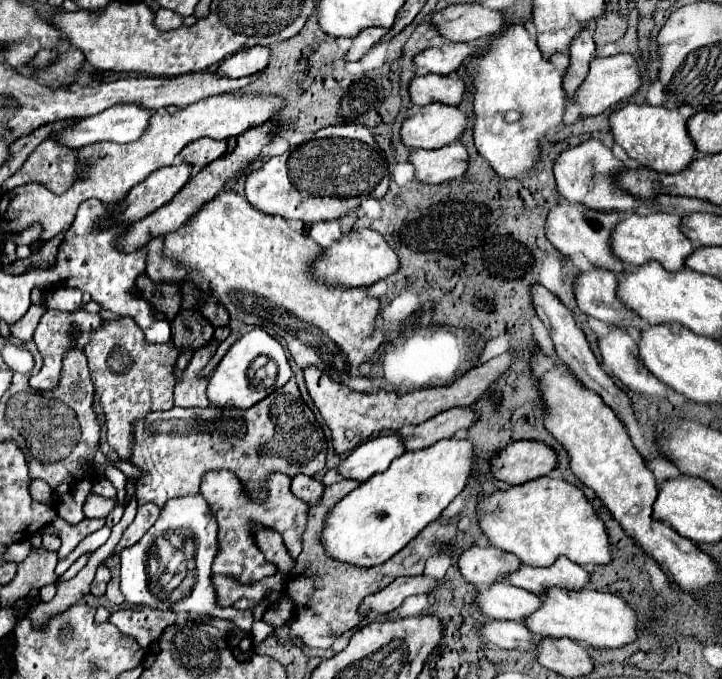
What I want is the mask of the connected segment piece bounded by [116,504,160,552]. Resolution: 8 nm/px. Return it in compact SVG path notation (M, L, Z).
M142 504L138 506L138 514L136 514L136 520L126 528L126 532L122 534L120 542L116 544L116 550L124 550L124 548L130 548L132 544L136 544L148 530L150 526L156 522L160 514L160 508L156 504Z

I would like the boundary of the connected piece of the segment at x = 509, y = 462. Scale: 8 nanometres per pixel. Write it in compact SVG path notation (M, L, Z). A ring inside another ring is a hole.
M520 440L508 444L500 456L492 456L490 470L496 480L508 484L524 484L538 476L546 476L556 468L556 454L542 442Z

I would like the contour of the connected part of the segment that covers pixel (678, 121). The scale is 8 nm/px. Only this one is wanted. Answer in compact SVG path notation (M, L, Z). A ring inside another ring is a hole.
M628 102L622 108L614 110L608 122L614 142L623 147L630 158L642 160L642 164L652 164L656 172L676 174L688 166L688 160L694 160L698 154L692 138L686 132L686 118L680 116L676 110L668 110L666 106Z

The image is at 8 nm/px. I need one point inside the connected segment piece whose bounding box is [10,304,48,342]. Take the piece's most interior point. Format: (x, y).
(24, 328)

